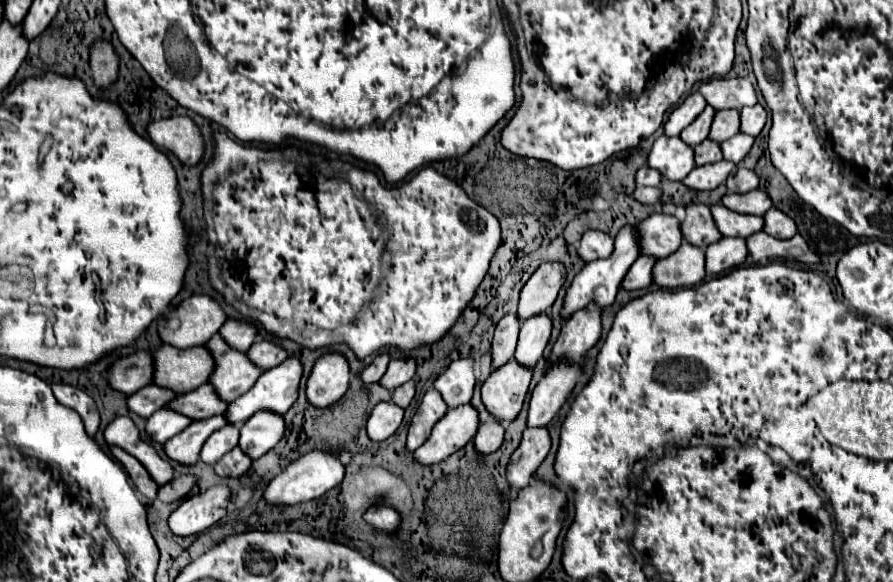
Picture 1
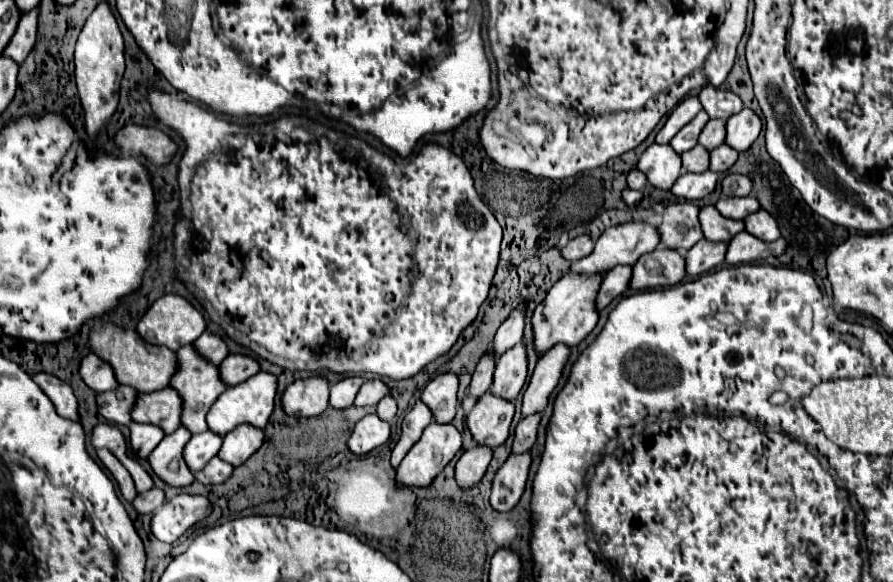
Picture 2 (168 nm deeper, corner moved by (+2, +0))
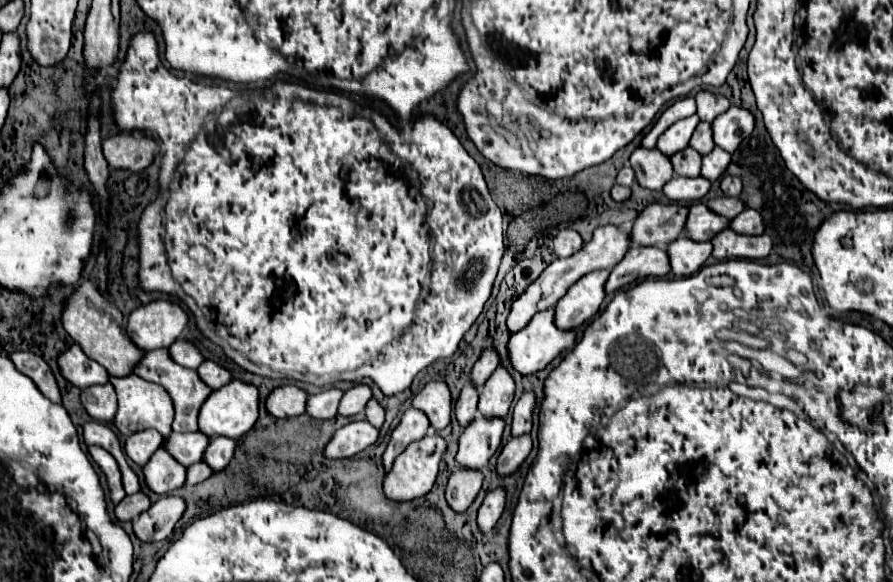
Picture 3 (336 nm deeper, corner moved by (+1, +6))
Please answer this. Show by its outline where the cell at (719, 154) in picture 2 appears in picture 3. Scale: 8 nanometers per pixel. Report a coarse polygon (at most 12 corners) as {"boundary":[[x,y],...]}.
{"boundary":[[714,148],[702,156],[700,176],[714,182],[726,172],[730,154]]}

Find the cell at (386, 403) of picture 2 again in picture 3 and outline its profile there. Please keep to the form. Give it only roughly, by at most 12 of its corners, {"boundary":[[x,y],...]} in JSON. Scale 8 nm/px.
{"boundary":[[374,398],[364,408],[374,428],[384,422],[384,408]]}

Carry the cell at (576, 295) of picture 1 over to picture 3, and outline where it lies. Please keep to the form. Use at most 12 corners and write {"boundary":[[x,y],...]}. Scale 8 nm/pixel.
{"boundary":[[554,310],[536,314],[510,336],[508,360],[522,376],[544,370],[576,332],[554,326]]}

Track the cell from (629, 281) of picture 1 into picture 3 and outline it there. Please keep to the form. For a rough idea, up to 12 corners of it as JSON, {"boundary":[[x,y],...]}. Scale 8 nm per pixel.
{"boundary":[[610,270],[582,276],[554,306],[554,324],[574,330],[604,298]]}

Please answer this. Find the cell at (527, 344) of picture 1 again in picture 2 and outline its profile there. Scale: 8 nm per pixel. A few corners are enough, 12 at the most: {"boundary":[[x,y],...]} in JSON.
{"boundary":[[527,344],[499,356],[491,392],[515,400],[527,378]]}

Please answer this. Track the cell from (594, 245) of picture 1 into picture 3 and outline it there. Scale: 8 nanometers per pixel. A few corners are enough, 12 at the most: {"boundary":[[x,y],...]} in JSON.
{"boundary":[[560,230],[554,238],[554,252],[560,258],[582,248],[574,230]]}

